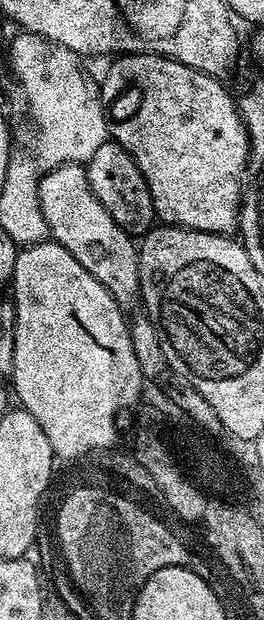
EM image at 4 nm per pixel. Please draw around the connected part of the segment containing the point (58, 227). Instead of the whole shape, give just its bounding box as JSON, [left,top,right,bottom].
[39,164,140,309]

